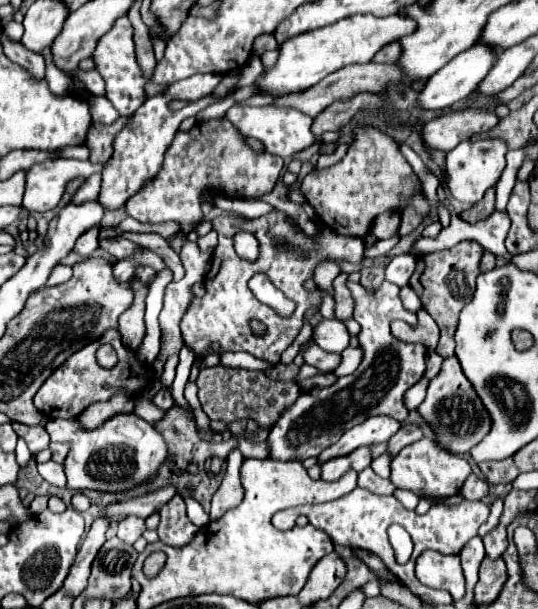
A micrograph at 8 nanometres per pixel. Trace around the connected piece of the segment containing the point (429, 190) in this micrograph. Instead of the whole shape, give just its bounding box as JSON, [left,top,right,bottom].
[398,144,450,226]

